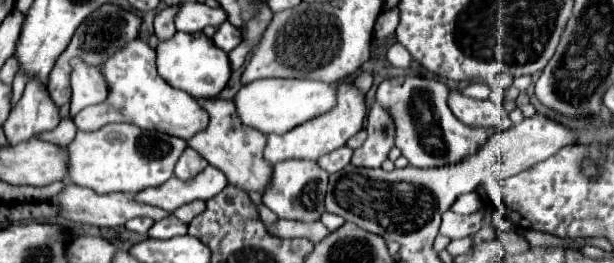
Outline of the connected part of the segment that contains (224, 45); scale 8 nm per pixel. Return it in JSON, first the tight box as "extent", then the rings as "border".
{"extent":[214,22,242,52],"border":[[[224,22],[214,36],[216,46],[220,46],[224,52],[230,52],[232,48],[236,48],[240,44],[240,40],[242,40],[240,30],[236,26],[232,26],[230,22]]]}

